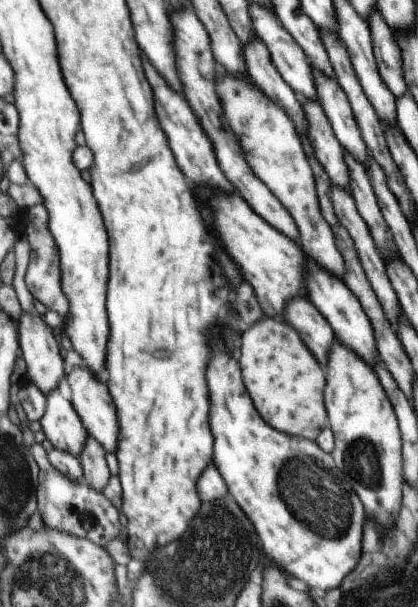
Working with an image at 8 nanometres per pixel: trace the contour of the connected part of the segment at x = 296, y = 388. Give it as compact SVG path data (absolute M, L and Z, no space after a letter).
M264 315L259 321L242 329L241 371L245 371L245 389L253 401L253 407L262 420L277 431L308 440L317 439L327 427L327 415L323 405L323 371L315 363L314 355L307 351L287 322Z

